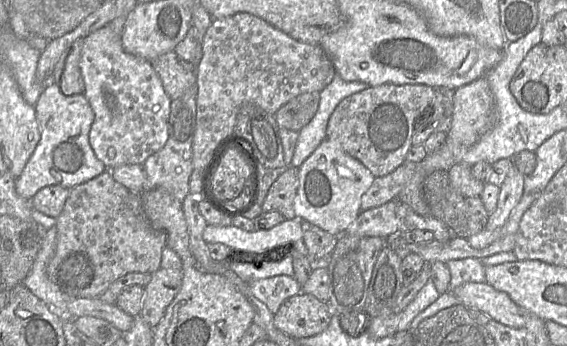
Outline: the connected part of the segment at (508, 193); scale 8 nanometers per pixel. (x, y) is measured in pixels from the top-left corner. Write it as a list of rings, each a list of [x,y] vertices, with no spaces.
[[[514,167],[500,186],[496,209],[490,213],[485,228],[495,230],[505,224],[523,195],[524,175]]]

